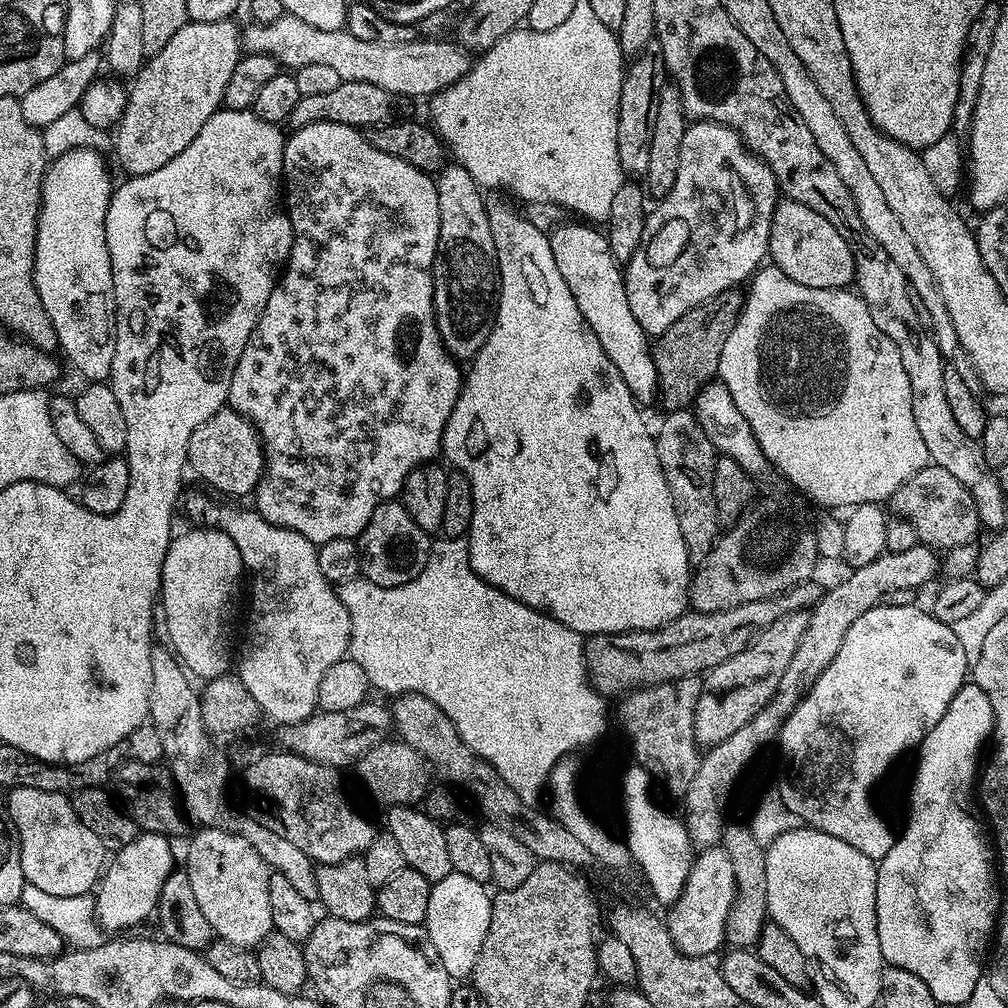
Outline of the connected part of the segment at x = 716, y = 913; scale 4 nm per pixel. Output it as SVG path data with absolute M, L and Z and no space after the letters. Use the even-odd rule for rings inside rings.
M723 847L705 848L692 861L692 869L686 878L682 894L667 909L666 923L674 946L688 956L711 957L711 952L719 953L720 944L725 943L724 931L730 906L734 902L736 883L730 858L726 858Z

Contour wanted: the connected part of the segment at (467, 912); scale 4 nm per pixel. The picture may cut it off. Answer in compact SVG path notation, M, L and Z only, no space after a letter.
M453 871L446 878L435 881L430 890L424 929L428 931L430 942L434 942L434 950L438 950L438 958L442 958L442 966L446 966L453 981L464 982L471 977L482 942L486 942L493 901L488 890L485 885L474 882L474 878L466 878L466 874Z

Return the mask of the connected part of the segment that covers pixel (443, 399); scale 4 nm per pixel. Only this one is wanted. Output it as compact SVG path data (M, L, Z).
M322 122L321 124L311 124L305 128L297 128L284 141L284 175L282 177L282 188L286 193L286 211L292 220L292 253L288 256L288 263L283 269L282 275L277 279L276 288L270 294L270 302L266 302L266 310L256 323L256 329L250 334L246 346L242 350L242 358L238 358L238 366L234 370L234 378L230 382L228 391L227 407L233 408L238 414L242 414L253 424L256 431L260 434L260 442L264 446L264 477L260 479L260 485L256 487L254 493L255 511L260 513L266 522L277 524L283 528L294 530L302 534L308 541L317 546L331 542L334 538L356 538L363 532L370 522L370 516L379 504L384 504L388 500L395 500L403 493L404 479L421 464L435 461L441 455L444 443L444 427L454 410L454 406L460 397L462 387L462 368L455 356L452 356L444 349L444 343L440 341L440 332L436 329L436 306L432 302L432 266L438 259L438 249L440 246L440 219L438 218L438 190L436 189L435 179L429 173L418 170L410 166L410 162L402 162L402 158L394 158L382 150L378 150L368 140L363 131L351 128L345 124L335 124L334 122Z

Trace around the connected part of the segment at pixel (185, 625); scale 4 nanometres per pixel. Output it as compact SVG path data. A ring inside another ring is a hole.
M192 526L189 532L173 535L166 550L160 575L159 603L162 605L162 622L168 631L166 640L176 659L193 677L211 678L223 676L228 668L228 615L232 612L232 603L240 592L240 583L245 583L246 569L242 554L232 539L218 528Z

